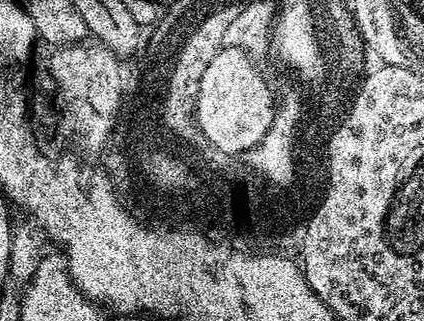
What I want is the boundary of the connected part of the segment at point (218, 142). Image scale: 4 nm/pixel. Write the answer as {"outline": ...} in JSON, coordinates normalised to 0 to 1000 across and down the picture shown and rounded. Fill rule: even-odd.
{"outline":[[[554,143],[519,153],[488,202],[469,277],[462,389],[488,433],[491,452],[524,467],[531,486],[568,483],[627,433],[642,399],[649,330],[644,305],[630,287],[630,268],[611,268],[611,249],[597,249],[611,224],[592,224],[599,196],[575,159]]]}

